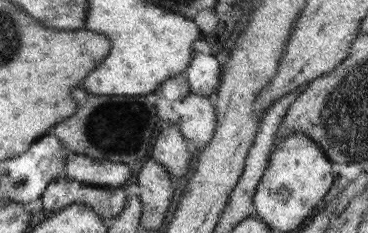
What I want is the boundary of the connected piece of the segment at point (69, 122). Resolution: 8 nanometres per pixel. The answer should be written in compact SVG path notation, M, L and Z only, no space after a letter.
M83 88L73 90L77 100L75 116L59 122L53 128L53 134L73 153L83 154L88 158L107 160L128 165L133 172L139 172L145 158L153 148L153 140L164 125L156 112L155 104L147 96L93 96Z

